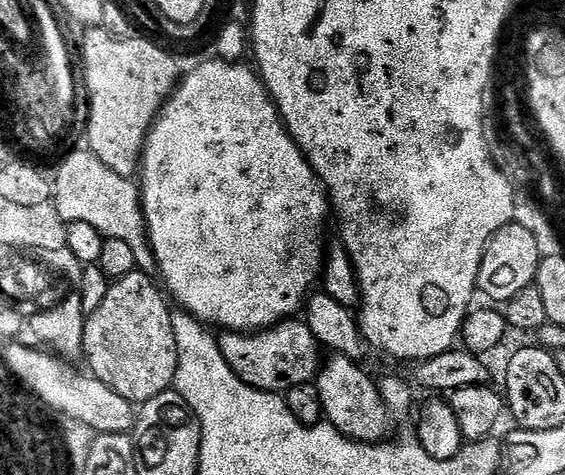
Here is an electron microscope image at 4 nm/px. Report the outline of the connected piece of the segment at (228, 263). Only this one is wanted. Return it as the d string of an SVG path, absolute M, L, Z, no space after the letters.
M212 57L209 63L198 64L185 79L183 76L148 131L138 168L140 210L144 213L148 243L152 247L153 257L156 258L156 271L163 290L179 310L187 311L199 323L209 328L221 327L219 330L224 333L267 331L269 327L275 327L285 319L293 318L299 312L296 310L305 306L310 292L321 278L320 238L324 235L324 222L330 219L330 200L324 190L324 184L316 176L316 171L309 166L308 159L298 144L289 135L284 120L280 118L280 113L264 86L264 80L251 66L244 66L243 62L225 63L219 57Z

